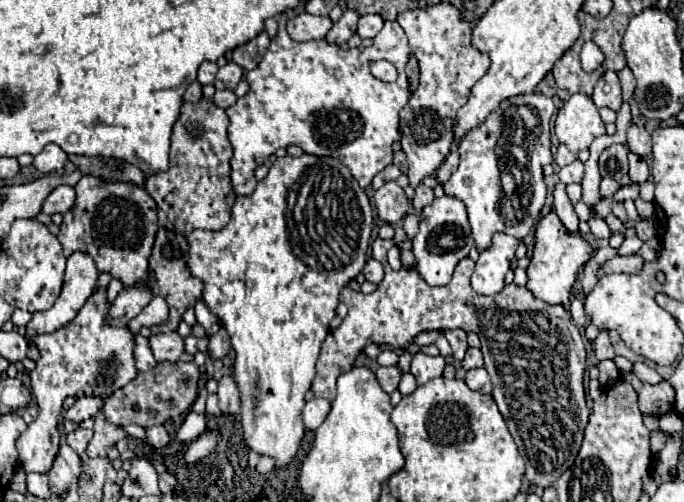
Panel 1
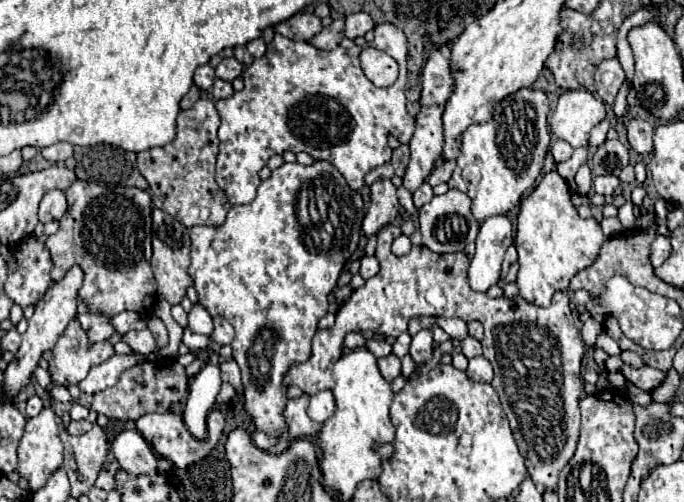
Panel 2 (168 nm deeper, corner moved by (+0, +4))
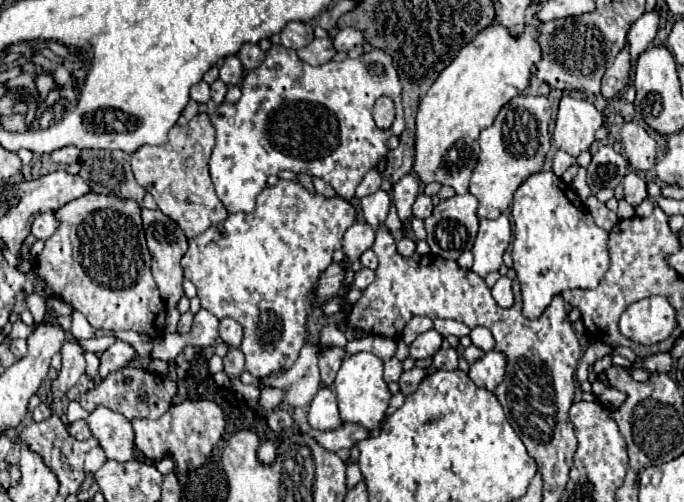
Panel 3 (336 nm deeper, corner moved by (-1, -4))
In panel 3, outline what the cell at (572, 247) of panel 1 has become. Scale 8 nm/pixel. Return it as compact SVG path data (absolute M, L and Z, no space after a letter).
M536 172L528 176L518 190L514 192L512 202L512 220L514 220L514 242L512 242L512 258L514 270L520 280L522 300L524 300L524 316L536 318L550 304L552 296L573 288L596 288L602 276L610 266L608 258L608 232L594 224L586 206L578 200L574 188L560 180L554 172Z

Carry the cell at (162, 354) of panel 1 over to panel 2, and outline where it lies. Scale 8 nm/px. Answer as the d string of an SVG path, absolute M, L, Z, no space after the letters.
M145 328L145 330L135 330L135 332L127 332L123 334L123 340L139 354L151 354L157 350L157 342L153 338L153 334Z

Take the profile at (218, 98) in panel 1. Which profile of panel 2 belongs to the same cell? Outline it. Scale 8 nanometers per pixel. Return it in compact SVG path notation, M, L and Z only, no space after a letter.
M219 78L215 80L215 84L213 84L213 96L215 96L215 100L229 98L233 92L235 92L235 90L233 90L231 82L225 82L225 80L219 80Z

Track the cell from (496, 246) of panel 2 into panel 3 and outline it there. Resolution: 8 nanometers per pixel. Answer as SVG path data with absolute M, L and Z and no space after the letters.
M500 214L494 220L482 218L480 230L472 248L474 266L472 272L486 278L486 274L496 272L502 266L502 254L506 252L512 240L512 228L506 214Z

